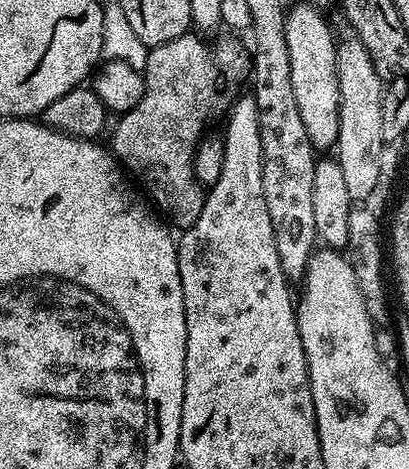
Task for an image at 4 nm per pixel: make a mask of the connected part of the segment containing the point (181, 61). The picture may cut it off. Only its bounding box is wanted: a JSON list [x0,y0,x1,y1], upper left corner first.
[110,31,249,231]

